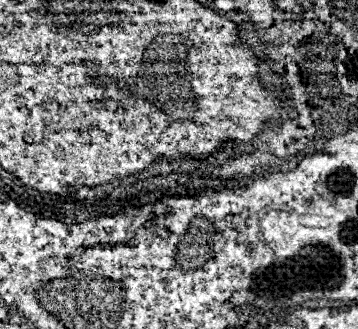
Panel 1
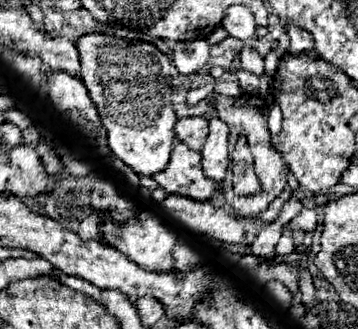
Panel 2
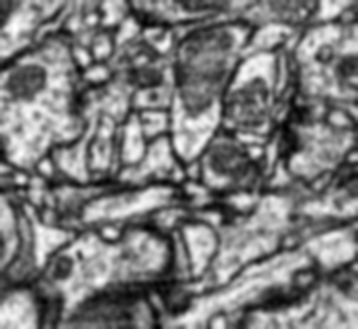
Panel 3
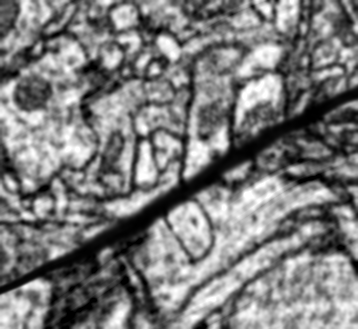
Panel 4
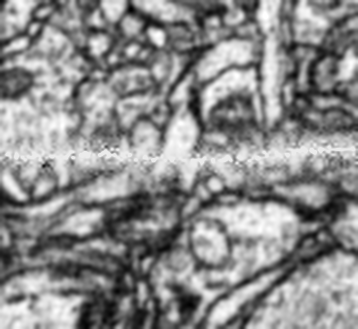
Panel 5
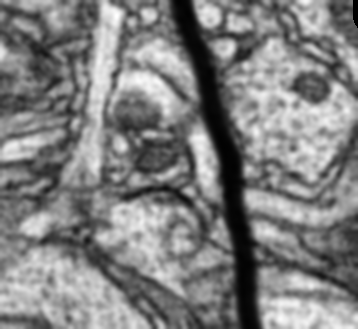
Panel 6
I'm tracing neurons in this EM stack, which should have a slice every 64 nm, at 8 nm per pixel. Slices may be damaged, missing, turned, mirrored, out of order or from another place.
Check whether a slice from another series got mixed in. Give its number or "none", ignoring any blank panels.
1

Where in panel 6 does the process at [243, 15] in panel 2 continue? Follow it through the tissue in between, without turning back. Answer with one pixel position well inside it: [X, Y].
[207, 15]

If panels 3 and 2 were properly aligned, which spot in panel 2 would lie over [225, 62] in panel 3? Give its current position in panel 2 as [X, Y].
[109, 90]

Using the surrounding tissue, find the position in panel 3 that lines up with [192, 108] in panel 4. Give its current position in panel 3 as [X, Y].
[181, 89]

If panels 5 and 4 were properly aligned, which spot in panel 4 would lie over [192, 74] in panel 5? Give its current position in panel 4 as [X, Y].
[212, 92]

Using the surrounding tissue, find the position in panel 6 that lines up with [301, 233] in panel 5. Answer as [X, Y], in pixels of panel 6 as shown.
[85, 229]

